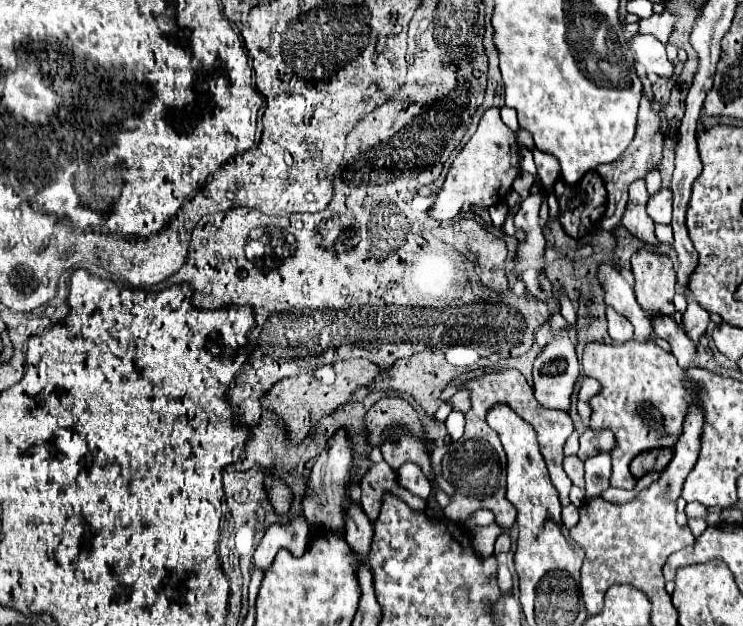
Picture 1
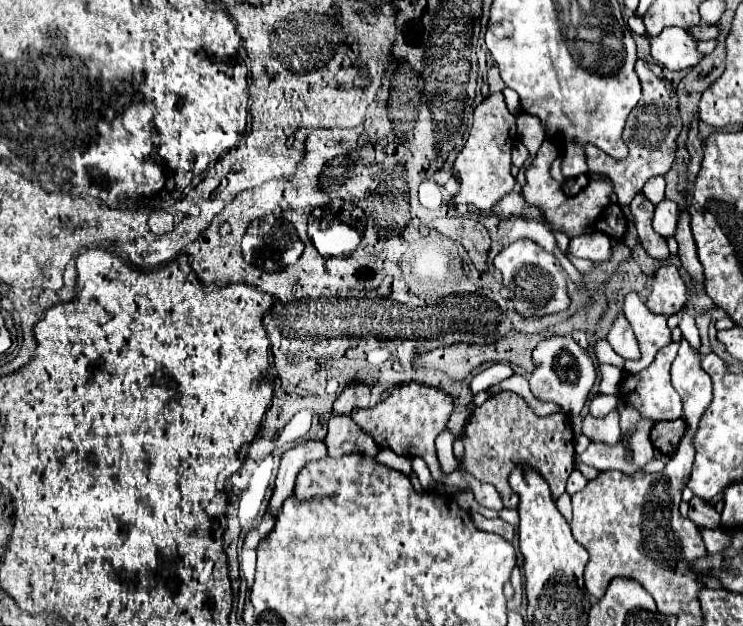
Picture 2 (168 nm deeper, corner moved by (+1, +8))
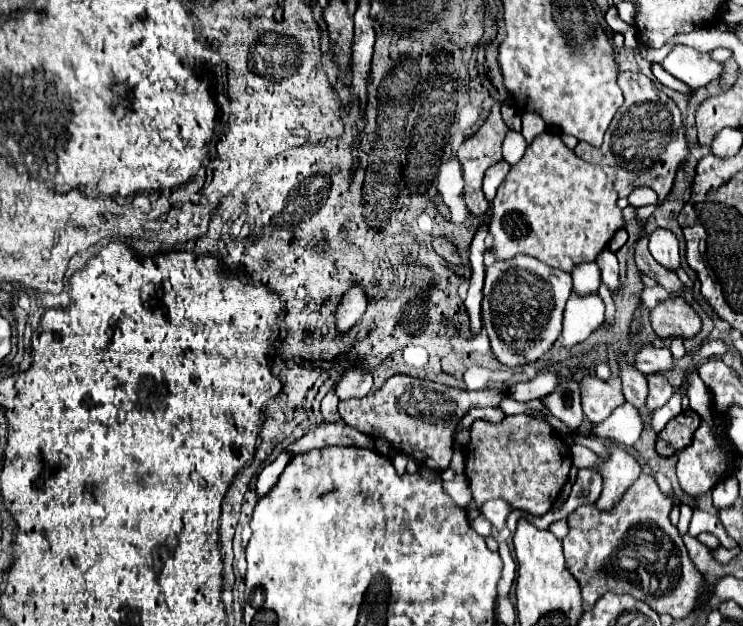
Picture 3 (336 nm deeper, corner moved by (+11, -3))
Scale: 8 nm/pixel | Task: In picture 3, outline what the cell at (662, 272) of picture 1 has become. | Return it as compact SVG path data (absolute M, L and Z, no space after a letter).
M668 298L650 312L650 322L660 338L692 338L702 330L702 320L682 298Z

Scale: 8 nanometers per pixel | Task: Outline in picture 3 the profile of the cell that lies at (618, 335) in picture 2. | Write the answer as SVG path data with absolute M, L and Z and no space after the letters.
M622 364L620 378L622 378L622 390L624 390L626 402L630 402L634 408L640 410L646 404L646 396L648 396L646 376L642 372L638 372L636 368Z

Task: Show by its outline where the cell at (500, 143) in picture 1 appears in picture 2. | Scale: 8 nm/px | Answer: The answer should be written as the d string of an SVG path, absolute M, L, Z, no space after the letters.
M500 93L486 97L476 107L470 137L454 161L454 173L460 183L460 191L454 197L454 205L474 203L480 211L488 211L498 199L502 199L512 191L516 181L510 173L510 167L512 167L510 151L516 143L516 137L518 137L516 119L512 113L508 113L504 105L504 97L500 97Z

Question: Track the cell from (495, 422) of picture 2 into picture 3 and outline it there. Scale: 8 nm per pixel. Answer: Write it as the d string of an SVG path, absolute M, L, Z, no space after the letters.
M528 414L506 416L500 424L476 420L464 456L466 476L478 504L502 498L508 500L512 508L526 510L534 516L544 516L552 508L572 468L572 454L562 438L544 418Z

